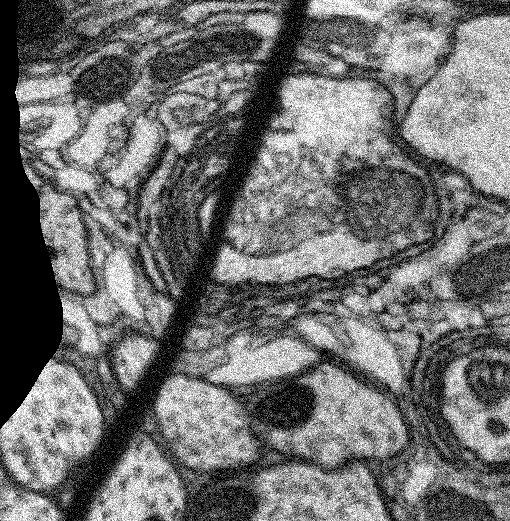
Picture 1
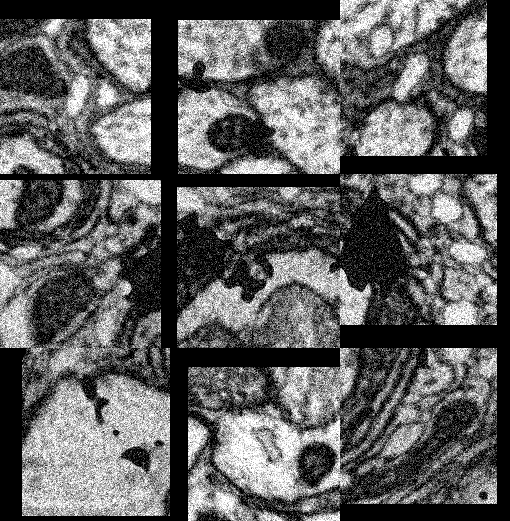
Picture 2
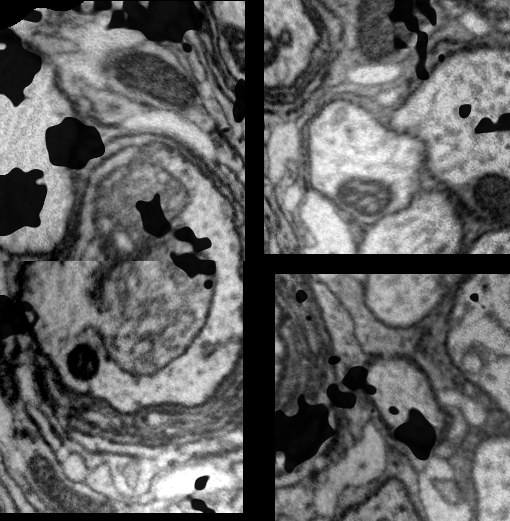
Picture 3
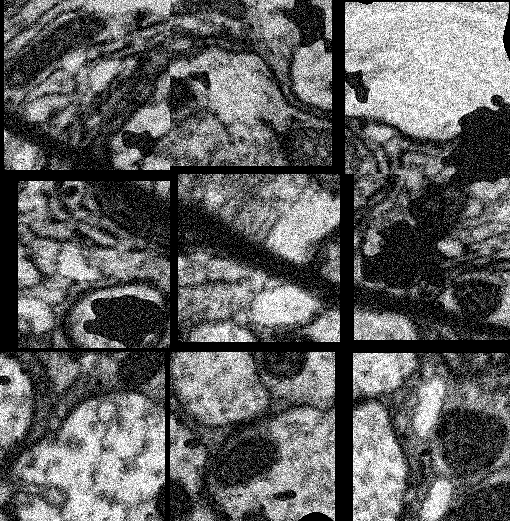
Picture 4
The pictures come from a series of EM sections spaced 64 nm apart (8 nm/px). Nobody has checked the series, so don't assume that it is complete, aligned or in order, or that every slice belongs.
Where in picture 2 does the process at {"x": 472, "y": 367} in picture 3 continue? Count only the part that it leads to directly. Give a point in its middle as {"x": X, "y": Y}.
{"x": 381, "y": 39}

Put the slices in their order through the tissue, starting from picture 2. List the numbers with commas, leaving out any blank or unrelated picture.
2, 3, 1, 4

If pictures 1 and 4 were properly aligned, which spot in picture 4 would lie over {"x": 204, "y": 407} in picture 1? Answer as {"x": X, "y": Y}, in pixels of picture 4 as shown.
{"x": 223, "y": 358}

